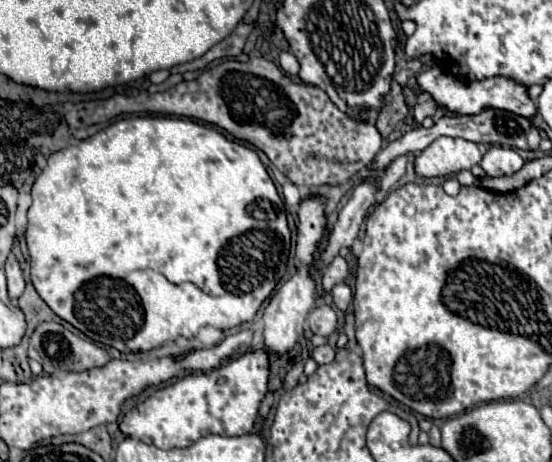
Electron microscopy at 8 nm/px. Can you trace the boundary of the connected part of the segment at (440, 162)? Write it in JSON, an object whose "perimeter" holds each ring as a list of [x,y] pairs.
{"perimeter":[[[438,137],[416,157],[414,167],[422,177],[444,177],[470,169],[480,163],[480,159],[482,155],[476,143],[454,137]]]}

